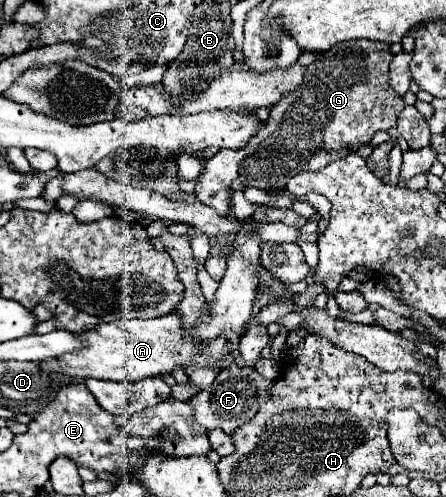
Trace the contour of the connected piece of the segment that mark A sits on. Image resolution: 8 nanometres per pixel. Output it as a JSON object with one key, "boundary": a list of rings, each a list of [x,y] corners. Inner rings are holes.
{"boundary":[[[239,232],[233,240],[233,254],[227,258],[227,272],[223,276],[223,280],[219,282],[219,288],[215,292],[215,300],[211,304],[211,308],[207,308],[207,312],[203,312],[199,316],[199,324],[195,324],[195,328],[187,330],[183,328],[183,318],[175,312],[163,316],[163,318],[153,318],[153,320],[115,320],[109,324],[101,324],[95,330],[83,332],[79,336],[83,336],[87,340],[87,348],[79,350],[79,352],[71,352],[65,354],[61,358],[53,358],[47,362],[41,362],[41,368],[45,372],[61,372],[65,376],[75,376],[75,378],[99,378],[99,380],[117,380],[117,382],[139,382],[147,376],[165,376],[171,374],[173,368],[177,366],[189,366],[189,364],[213,364],[215,360],[225,358],[227,354],[231,354],[237,344],[239,338],[243,336],[247,322],[251,320],[253,314],[253,302],[255,302],[255,290],[257,290],[257,270],[259,270],[259,250],[261,240],[257,240],[255,236],[247,234],[247,232]]]}

